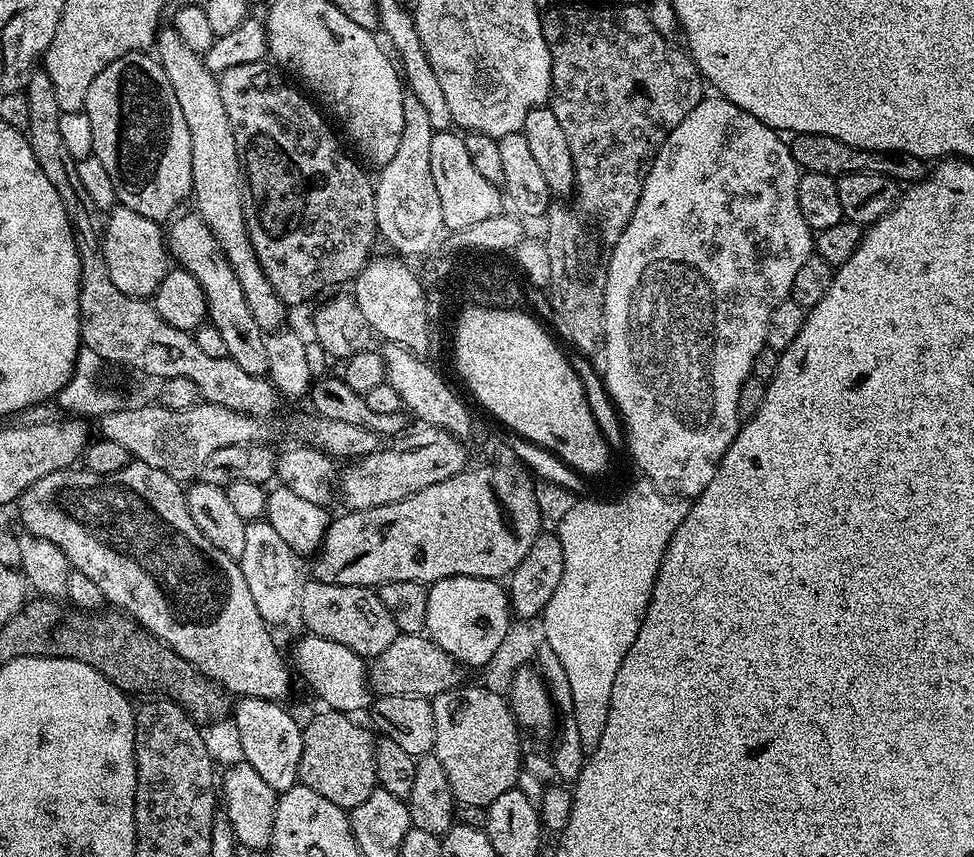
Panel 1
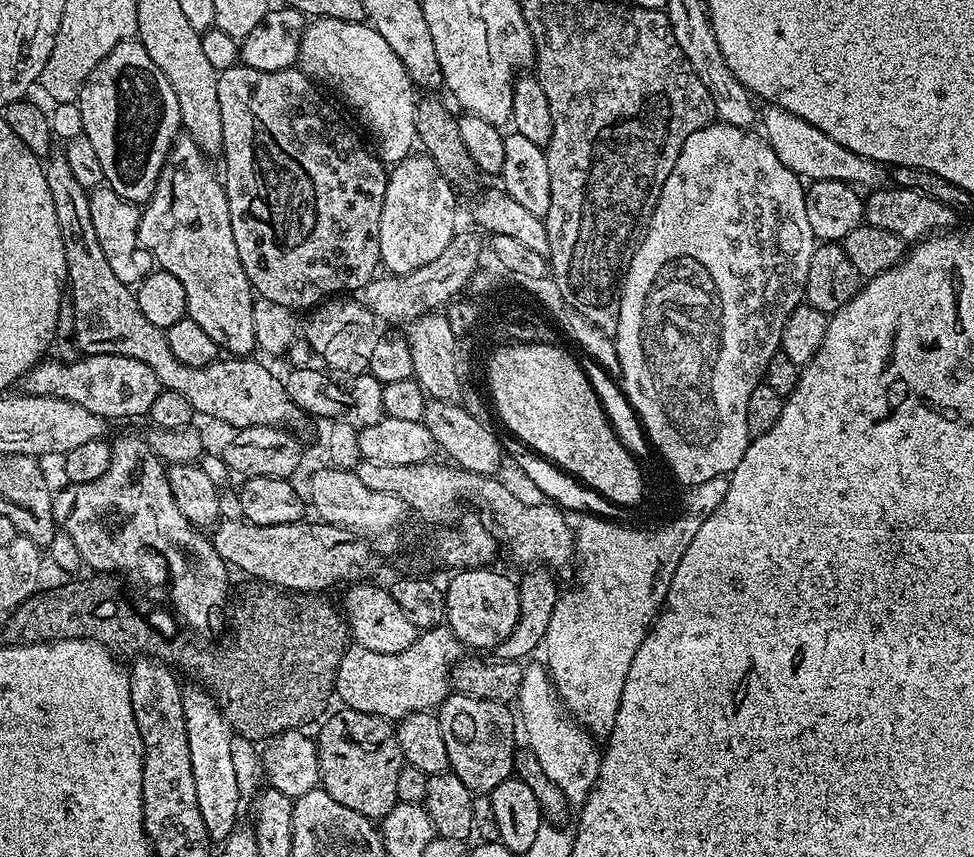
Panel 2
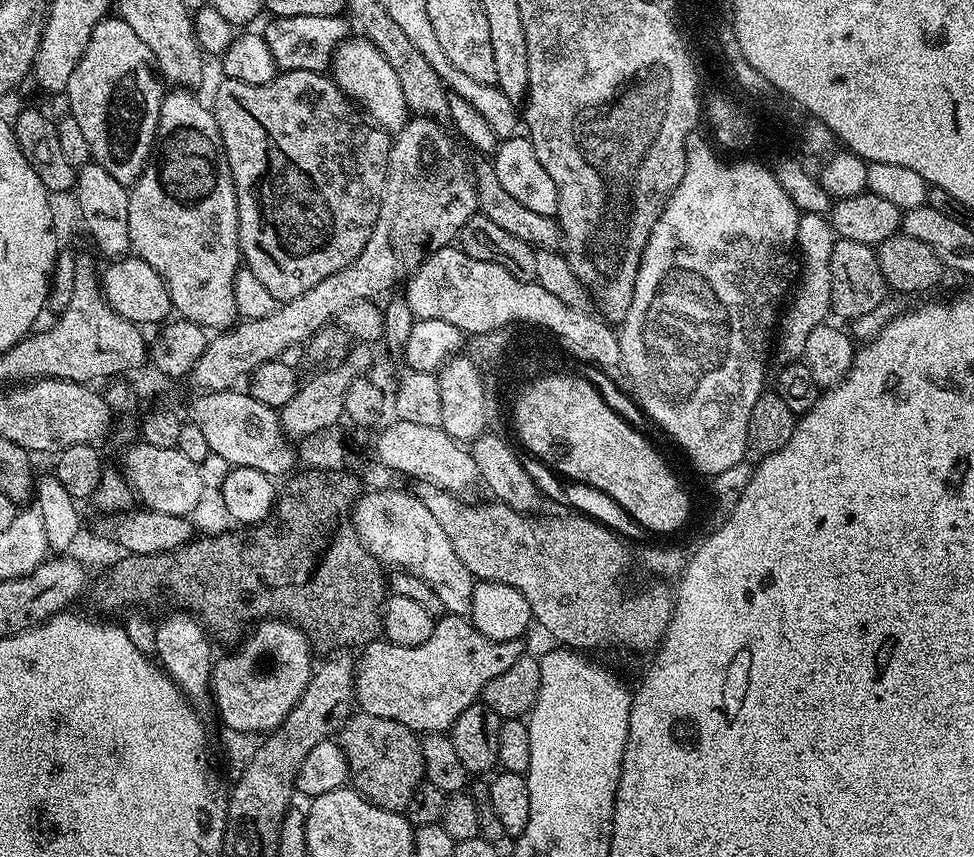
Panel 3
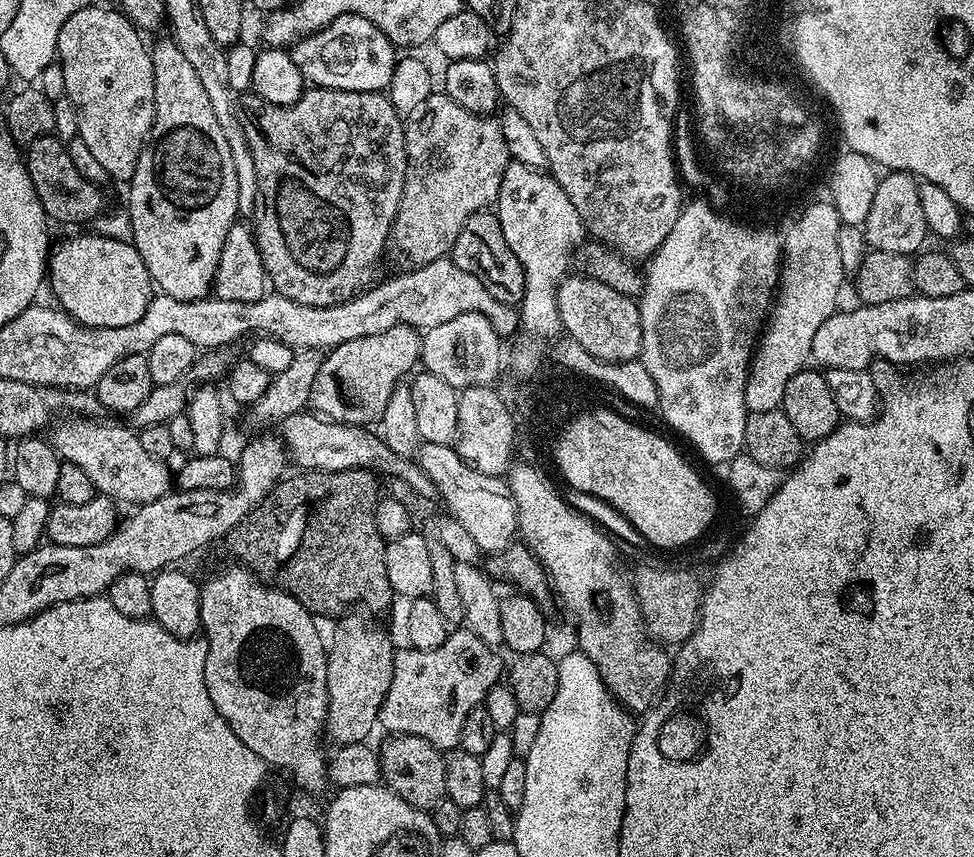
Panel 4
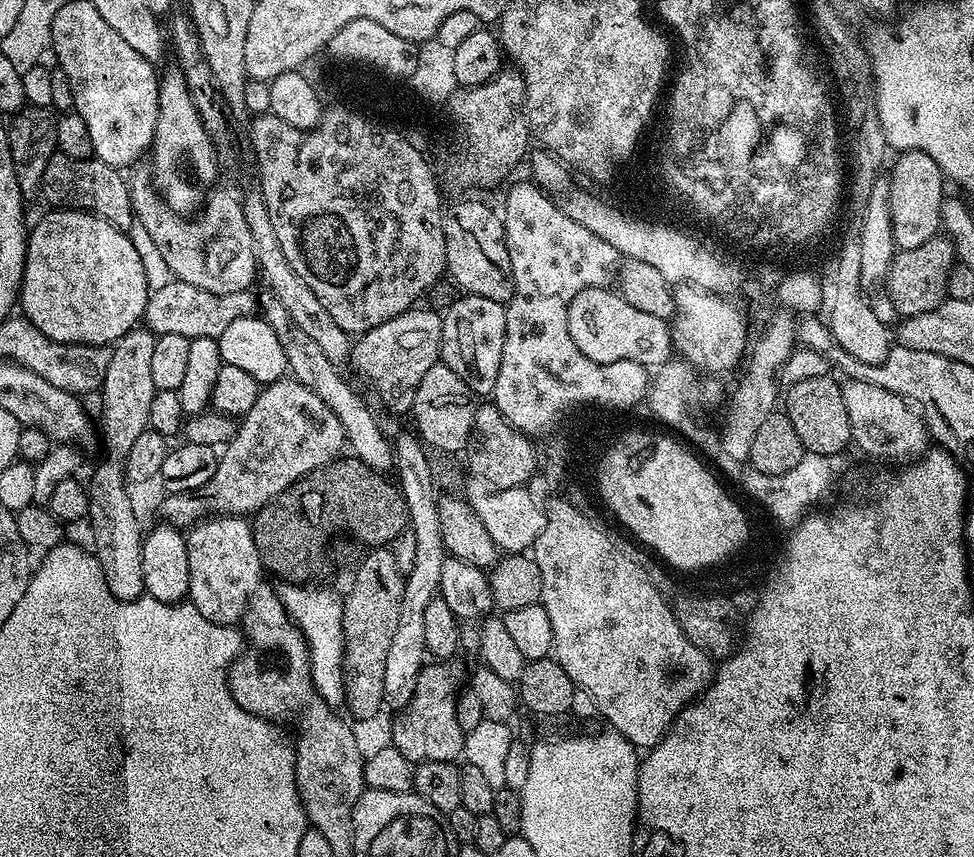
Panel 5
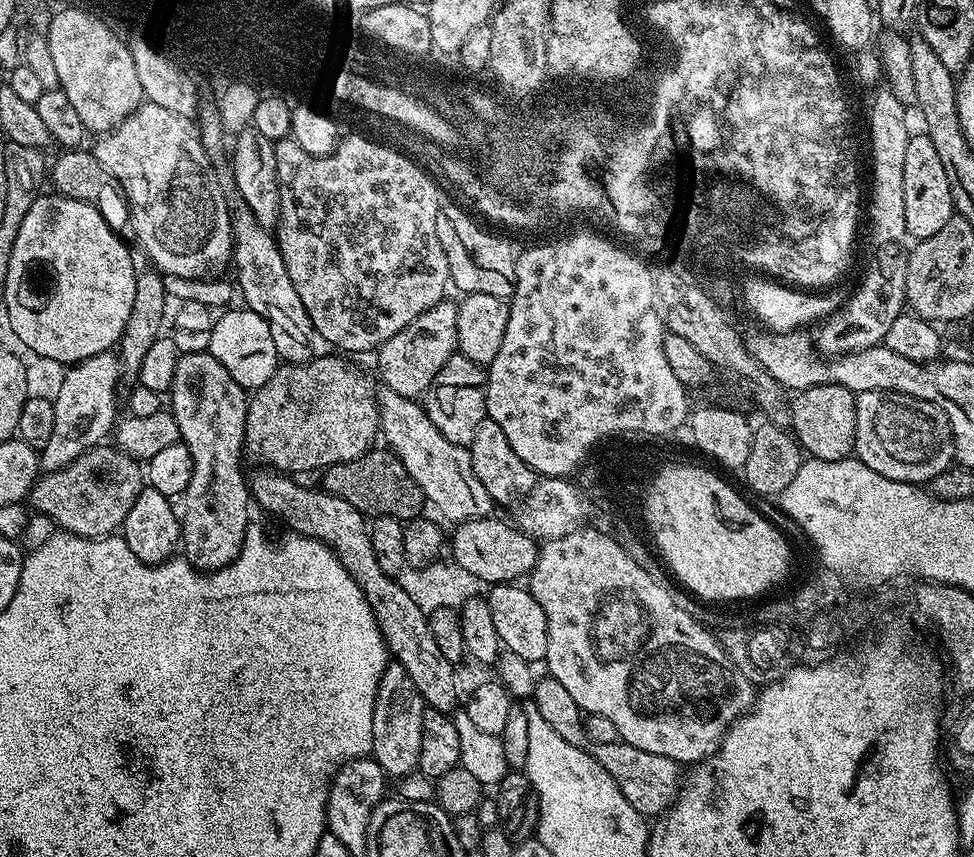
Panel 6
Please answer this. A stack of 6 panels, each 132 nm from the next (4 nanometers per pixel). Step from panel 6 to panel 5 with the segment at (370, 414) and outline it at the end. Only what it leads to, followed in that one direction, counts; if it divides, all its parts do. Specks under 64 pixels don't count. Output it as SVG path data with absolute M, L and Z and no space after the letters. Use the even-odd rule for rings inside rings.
M293 378L275 380L274 383L261 387L258 402L254 402L252 409L239 421L232 439L223 445L216 461L214 478L210 478L210 482L194 492L173 492L165 495L165 500L160 504L160 512L168 519L165 521L169 525L181 530L191 528L213 514L247 517L266 507L278 494L282 494L315 468L337 459L345 448L345 432L341 422L312 389Z

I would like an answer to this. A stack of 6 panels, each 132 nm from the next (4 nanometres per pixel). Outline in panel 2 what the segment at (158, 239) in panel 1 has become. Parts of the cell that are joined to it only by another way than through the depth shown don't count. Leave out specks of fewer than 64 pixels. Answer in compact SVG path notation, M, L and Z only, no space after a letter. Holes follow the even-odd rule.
M107 186L91 189L88 201L98 246L102 246L102 254L106 254L106 262L114 273L114 278L118 278L118 282L123 284L138 286L154 270L152 253L144 248L140 241L141 205L132 204Z

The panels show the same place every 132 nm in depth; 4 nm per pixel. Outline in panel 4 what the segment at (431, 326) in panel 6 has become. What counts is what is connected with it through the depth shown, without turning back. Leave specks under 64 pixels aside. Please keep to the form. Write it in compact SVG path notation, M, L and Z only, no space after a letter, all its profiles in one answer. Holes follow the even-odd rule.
M399 324L390 326L390 330L382 330L382 334L354 338L331 349L321 359L314 386L308 389L311 411L338 423L379 425L396 384L417 367L421 339L417 329L408 324Z

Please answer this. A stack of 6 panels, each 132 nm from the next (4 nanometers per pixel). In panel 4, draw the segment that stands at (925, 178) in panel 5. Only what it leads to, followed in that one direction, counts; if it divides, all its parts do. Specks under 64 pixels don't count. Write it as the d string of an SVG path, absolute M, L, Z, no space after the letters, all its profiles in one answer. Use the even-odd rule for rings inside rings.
M889 171L879 181L870 212L862 225L864 240L871 251L911 257L925 247L924 239L929 238L930 231L922 211L919 190L917 177L910 172Z

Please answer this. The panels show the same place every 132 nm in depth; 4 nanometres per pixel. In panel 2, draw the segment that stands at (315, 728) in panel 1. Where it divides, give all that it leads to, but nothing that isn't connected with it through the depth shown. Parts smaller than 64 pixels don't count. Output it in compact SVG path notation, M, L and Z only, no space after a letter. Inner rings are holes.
M346 707L339 711L333 711L319 725L320 736L315 737L320 787L334 802L342 802L342 806L379 822L398 802L398 774L405 765L402 746L398 746L395 727L384 717Z

